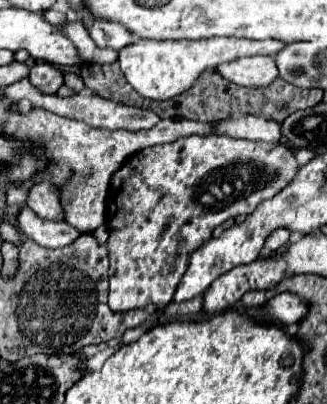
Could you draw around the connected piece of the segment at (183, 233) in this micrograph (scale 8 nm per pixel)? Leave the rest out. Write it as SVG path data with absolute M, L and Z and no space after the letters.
M190 135L190 137L180 137L172 143L164 143L164 145L154 145L154 147L146 147L142 151L138 151L132 159L128 159L112 177L112 185L110 185L110 219L108 219L108 229L110 229L110 239L108 239L108 251L110 251L110 295L108 295L108 303L110 309L116 313L124 313L124 311L132 311L132 309L140 309L146 307L150 303L154 305L168 305L174 297L174 291L178 287L178 281L182 277L182 273L188 267L188 259L190 253L194 249L198 249L202 243L206 243L212 237L214 227L222 225L226 219L236 217L236 215L250 215L262 201L272 199L276 193L280 193L298 173L300 165L294 157L294 151L284 145L284 143L262 143L262 141L248 141L248 139L234 139L228 135L210 135L210 137L198 137L198 135Z

